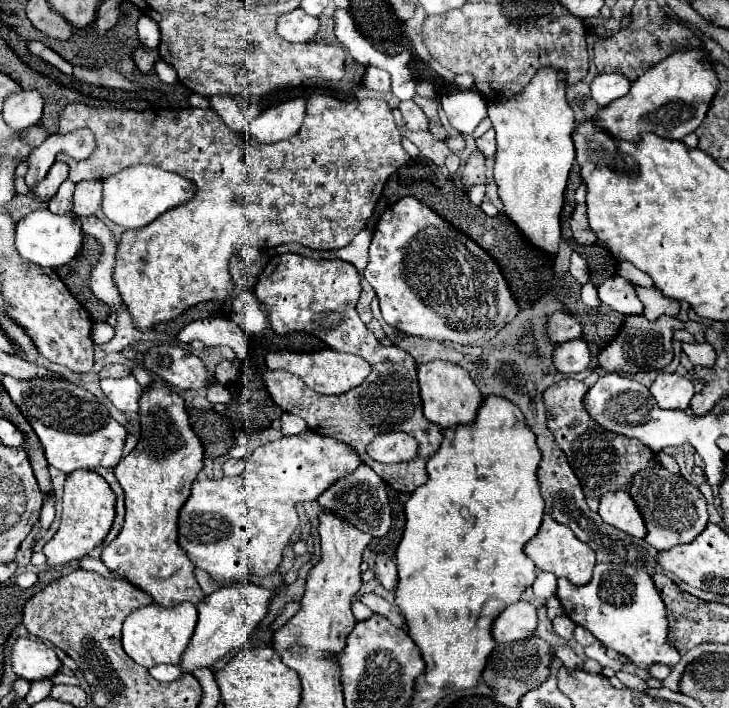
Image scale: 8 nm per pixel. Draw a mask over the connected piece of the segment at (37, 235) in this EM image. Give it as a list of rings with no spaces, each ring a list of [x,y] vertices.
[[[35,210],[21,218],[15,226],[15,248],[21,254],[21,258],[39,264],[39,266],[49,266],[57,268],[67,262],[71,262],[79,250],[81,250],[81,224],[79,218],[73,216],[59,216],[53,214],[51,210]]]

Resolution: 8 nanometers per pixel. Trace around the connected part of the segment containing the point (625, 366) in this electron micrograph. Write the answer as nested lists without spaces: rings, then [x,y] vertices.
[[[629,316],[619,332],[619,336],[599,354],[599,366],[605,372],[615,374],[639,374],[639,372],[659,372],[673,360],[673,332],[683,330],[683,322],[679,318],[661,316],[659,320],[651,322],[645,316]]]

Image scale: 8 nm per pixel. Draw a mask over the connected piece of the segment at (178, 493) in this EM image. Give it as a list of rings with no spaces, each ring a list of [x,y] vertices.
[[[155,382],[143,392],[139,416],[141,440],[135,450],[113,468],[125,490],[125,524],[119,536],[103,548],[101,560],[107,568],[151,594],[161,606],[177,606],[181,602],[199,604],[205,594],[193,574],[195,564],[177,542],[177,520],[179,510],[189,498],[191,484],[203,468],[203,446],[189,426],[183,400],[173,394],[165,382]]]

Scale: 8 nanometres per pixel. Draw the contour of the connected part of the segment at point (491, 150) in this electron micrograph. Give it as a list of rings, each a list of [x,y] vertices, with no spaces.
[[[487,130],[481,138],[477,138],[477,148],[481,152],[485,152],[487,158],[493,158],[495,156],[495,150],[497,150],[497,146],[495,146],[495,132],[493,130]]]

